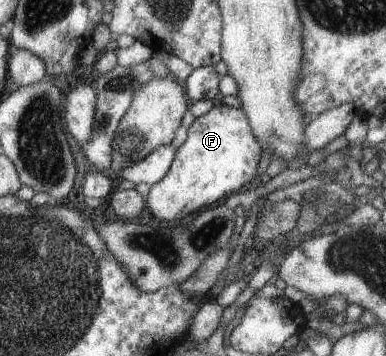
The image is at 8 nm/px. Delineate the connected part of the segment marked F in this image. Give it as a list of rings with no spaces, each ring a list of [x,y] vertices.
[[[216,102],[210,112],[195,118],[187,132],[188,137],[175,152],[170,170],[161,181],[151,186],[145,196],[145,212],[162,225],[182,222],[200,208],[224,202],[242,185],[253,180],[262,158],[262,147],[251,133],[247,116],[241,108]]]

